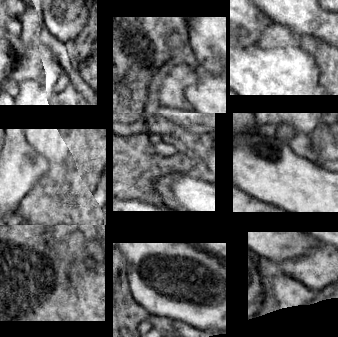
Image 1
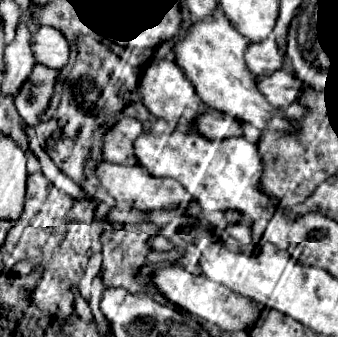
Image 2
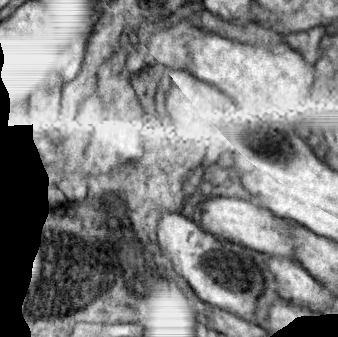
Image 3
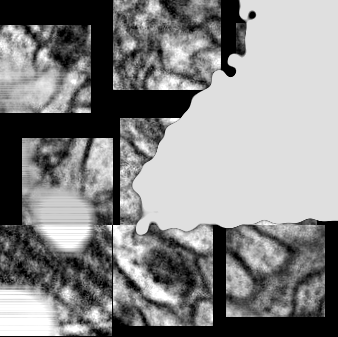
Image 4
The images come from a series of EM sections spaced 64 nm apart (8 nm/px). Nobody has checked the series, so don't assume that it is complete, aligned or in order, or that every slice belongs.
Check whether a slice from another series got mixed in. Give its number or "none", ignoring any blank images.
none

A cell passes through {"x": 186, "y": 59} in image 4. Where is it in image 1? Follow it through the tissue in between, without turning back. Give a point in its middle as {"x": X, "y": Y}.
{"x": 172, "y": 94}

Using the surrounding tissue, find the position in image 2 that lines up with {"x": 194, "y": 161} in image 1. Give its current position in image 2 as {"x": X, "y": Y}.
{"x": 194, "y": 255}

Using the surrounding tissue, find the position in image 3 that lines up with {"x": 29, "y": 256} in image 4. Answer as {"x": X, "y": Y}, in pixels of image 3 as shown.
{"x": 73, "y": 262}

